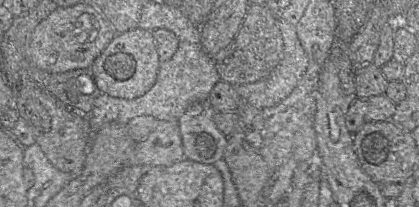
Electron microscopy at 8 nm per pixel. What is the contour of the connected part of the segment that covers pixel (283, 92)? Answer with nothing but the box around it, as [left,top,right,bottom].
[235,16,308,109]

